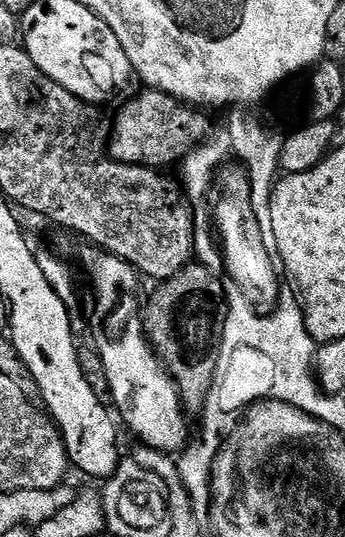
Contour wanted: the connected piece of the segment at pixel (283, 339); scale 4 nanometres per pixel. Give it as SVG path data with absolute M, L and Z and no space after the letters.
M287 287L279 290L274 311L262 318L248 317L244 309L234 303L225 314L220 329L220 353L228 359L239 347L251 348L272 361L274 383L271 398L300 408L310 416L319 416L320 407L326 403L327 396L320 389L314 374L316 342L305 326L303 308L297 292Z

